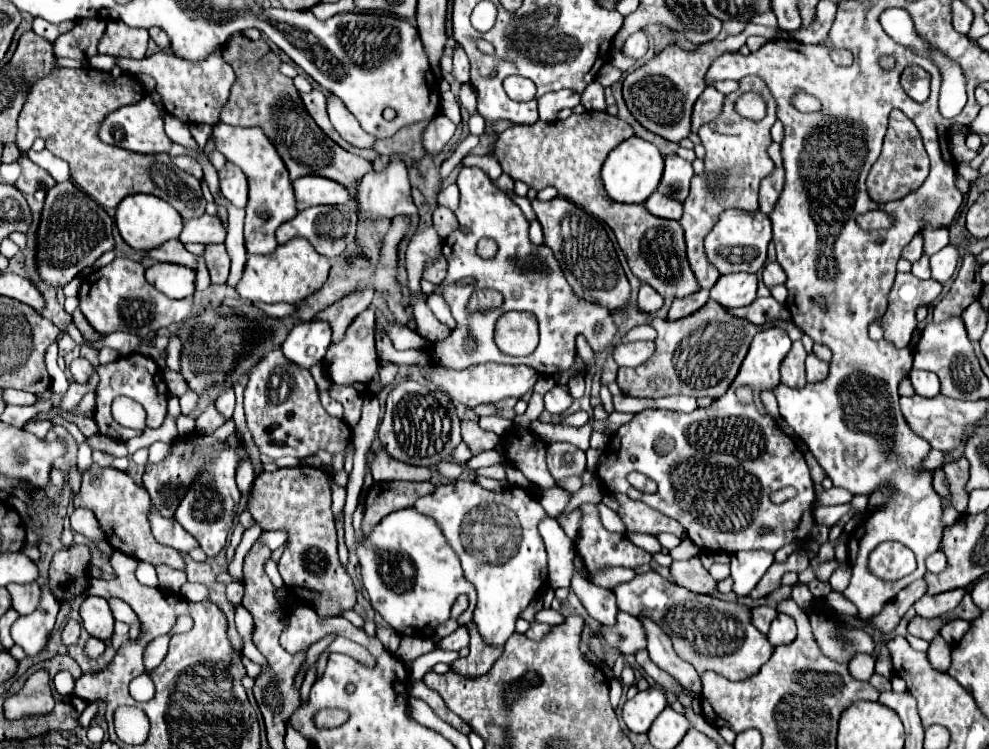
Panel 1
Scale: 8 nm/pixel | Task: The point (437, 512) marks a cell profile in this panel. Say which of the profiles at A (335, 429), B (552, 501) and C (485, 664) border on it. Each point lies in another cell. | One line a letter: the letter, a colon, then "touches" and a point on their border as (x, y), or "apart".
A: apart
B: touches (541, 504)
C: touches (482, 637)

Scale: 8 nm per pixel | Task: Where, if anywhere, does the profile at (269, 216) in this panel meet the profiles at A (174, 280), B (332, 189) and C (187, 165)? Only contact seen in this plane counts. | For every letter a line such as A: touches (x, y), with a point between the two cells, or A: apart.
A: apart
B: touches (294, 196)
C: apart

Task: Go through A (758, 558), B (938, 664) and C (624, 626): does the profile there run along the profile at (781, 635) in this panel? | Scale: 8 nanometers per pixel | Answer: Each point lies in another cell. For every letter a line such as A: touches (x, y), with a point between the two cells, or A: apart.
A: apart
B: apart
C: apart

